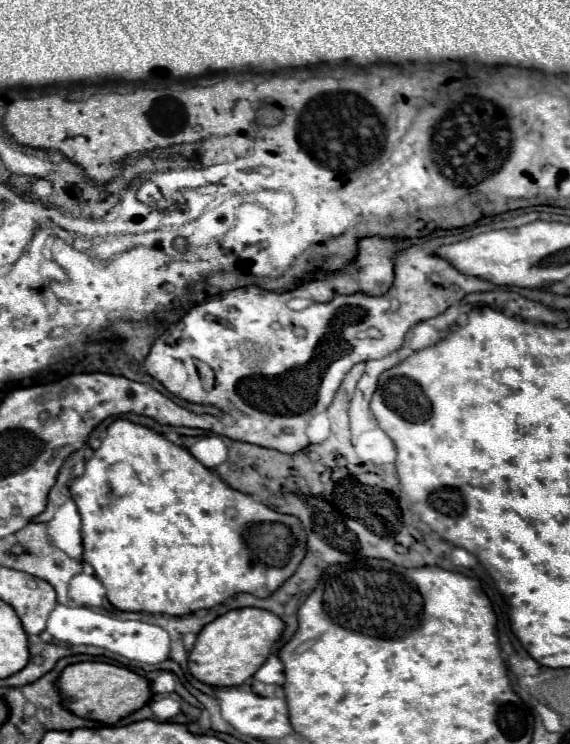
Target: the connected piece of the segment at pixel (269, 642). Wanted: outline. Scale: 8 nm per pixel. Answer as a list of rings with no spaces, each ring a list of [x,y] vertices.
[[[260,608],[230,610],[204,626],[204,630],[198,634],[196,644],[188,656],[190,674],[210,686],[242,686],[272,654],[272,646],[280,640],[282,632],[284,620],[272,616],[272,612],[264,612]]]

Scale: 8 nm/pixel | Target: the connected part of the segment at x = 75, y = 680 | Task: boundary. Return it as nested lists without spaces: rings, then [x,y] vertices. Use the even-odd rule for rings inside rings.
[[[78,662],[64,668],[60,674],[60,692],[70,696],[72,702],[66,702],[66,708],[72,708],[78,716],[88,720],[98,720],[104,724],[118,724],[122,718],[146,706],[152,698],[150,682],[136,672],[106,664],[106,662]]]

